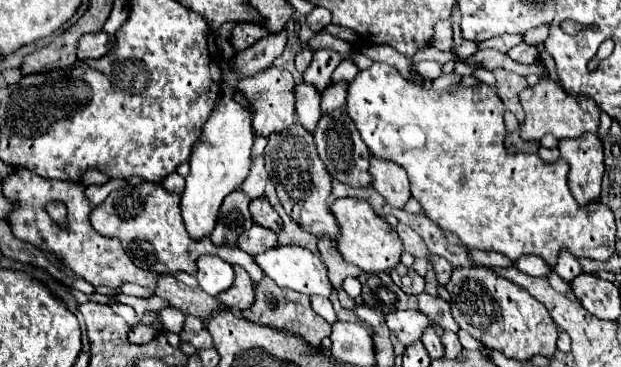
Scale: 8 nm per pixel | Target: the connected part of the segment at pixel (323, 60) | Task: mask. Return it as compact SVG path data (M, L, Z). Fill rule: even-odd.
M316 49L312 63L308 65L308 69L304 71L304 81L308 83L316 83L316 87L326 89L326 85L330 83L332 71L340 65L342 55L336 55L330 49Z

